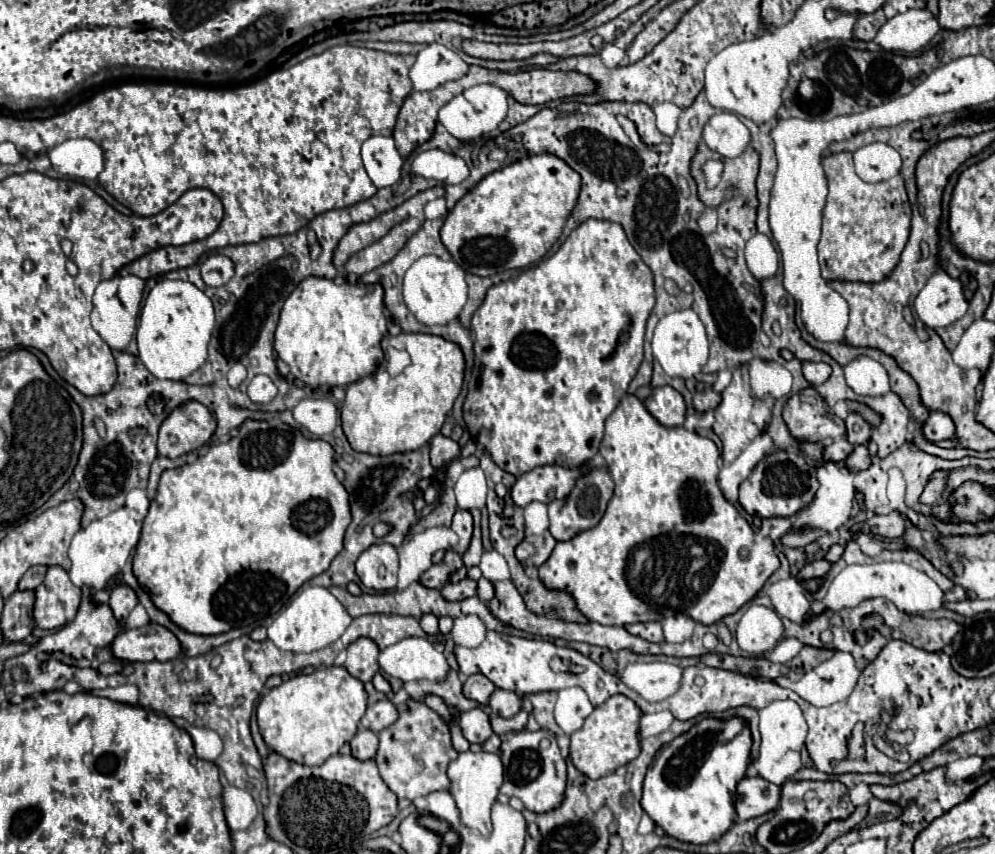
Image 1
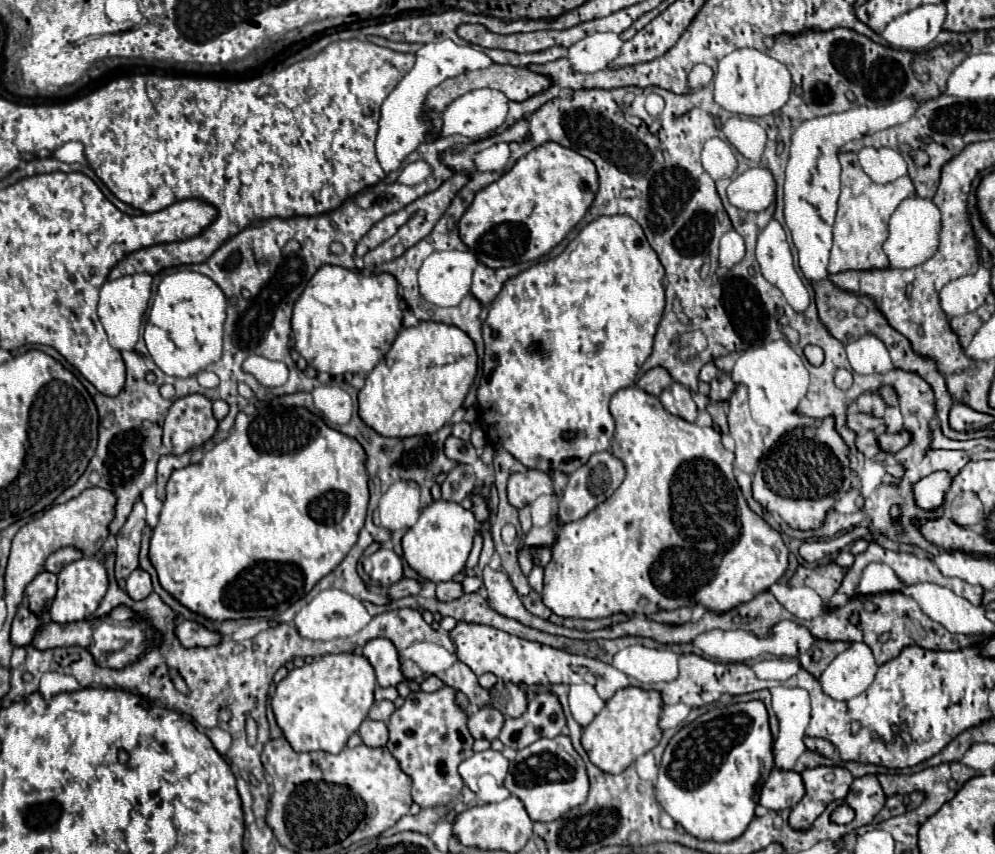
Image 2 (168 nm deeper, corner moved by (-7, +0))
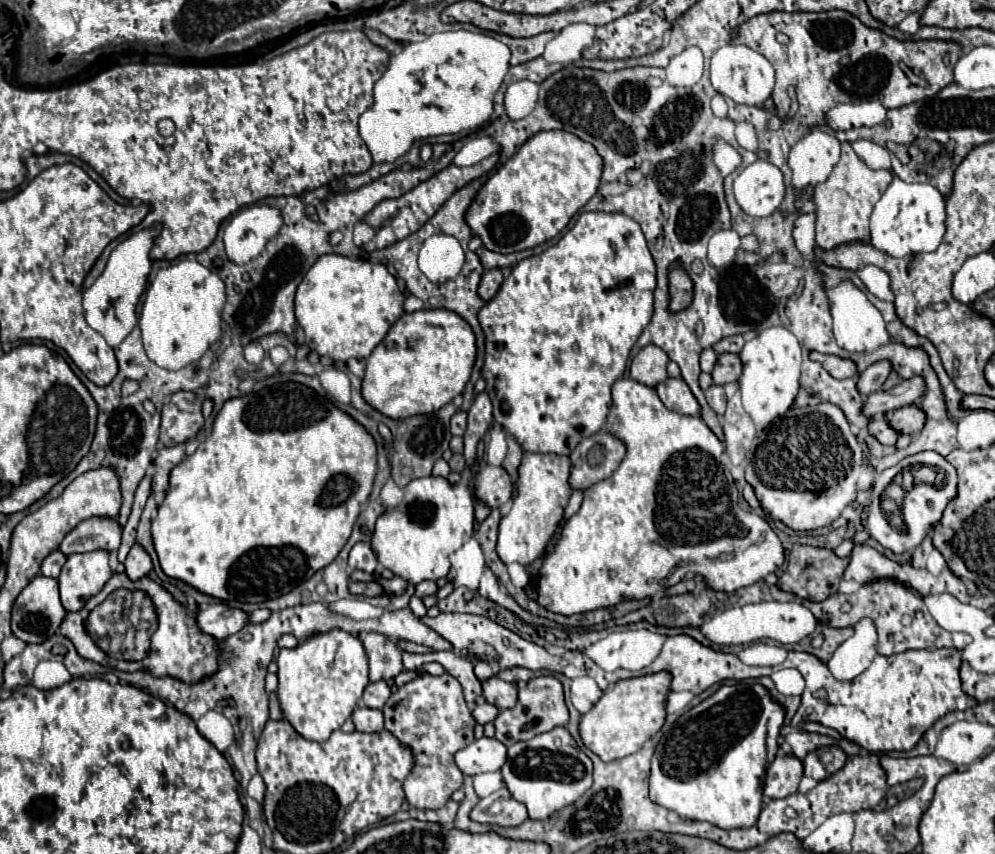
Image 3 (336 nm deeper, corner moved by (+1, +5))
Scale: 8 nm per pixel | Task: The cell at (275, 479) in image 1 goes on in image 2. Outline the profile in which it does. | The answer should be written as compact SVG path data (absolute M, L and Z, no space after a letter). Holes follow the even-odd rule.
M276 404L276 406L262 408L262 414L260 414L260 410L240 412L236 416L232 434L224 442L210 448L204 454L202 462L174 470L166 484L164 506L162 506L156 528L152 530L150 554L148 554L152 566L158 572L158 580L162 584L162 588L168 594L172 594L182 606L192 610L194 614L200 614L214 622L240 620L240 618L274 620L278 616L278 604L280 604L280 614L282 614L296 600L306 596L322 576L330 574L344 560L344 556L350 552L350 548L356 544L358 532L364 526L366 508L368 508L368 474L366 474L364 458L366 458L364 450L354 438L328 428L318 414L312 414L306 408L294 408L294 414L292 414L290 408L284 408L284 406L278 408L278 404Z

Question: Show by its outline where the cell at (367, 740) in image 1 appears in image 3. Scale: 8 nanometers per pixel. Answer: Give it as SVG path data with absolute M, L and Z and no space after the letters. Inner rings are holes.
M360 705L352 713L352 721L354 721L356 729L364 731L364 733L376 733L376 731L384 729L384 717L382 717L380 709L366 709L364 705Z

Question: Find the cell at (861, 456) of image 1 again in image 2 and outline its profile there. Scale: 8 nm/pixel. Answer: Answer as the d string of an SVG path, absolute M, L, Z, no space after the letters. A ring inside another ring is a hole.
M898 432L898 434L880 434L878 436L878 446L882 452L886 454L896 454L898 450L902 450L906 444L910 442L910 434L908 432Z

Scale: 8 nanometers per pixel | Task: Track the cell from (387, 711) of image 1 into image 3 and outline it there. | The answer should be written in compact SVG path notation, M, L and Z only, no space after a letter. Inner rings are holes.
M376 681L376 683L368 683L368 687L364 689L362 701L366 707L372 709L382 709L382 705L388 701L390 697L390 687L386 681Z

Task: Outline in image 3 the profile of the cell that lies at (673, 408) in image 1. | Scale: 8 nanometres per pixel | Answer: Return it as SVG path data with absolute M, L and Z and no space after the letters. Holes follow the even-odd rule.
M668 377L656 387L662 403L682 415L700 415L700 405L682 377Z

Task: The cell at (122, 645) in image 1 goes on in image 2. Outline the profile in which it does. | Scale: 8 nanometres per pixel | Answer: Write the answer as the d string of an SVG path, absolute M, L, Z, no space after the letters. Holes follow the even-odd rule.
M196 622L176 624L174 634L180 640L180 644L186 648L194 648L194 646L206 646L208 648L208 646L214 646L220 642L220 634L206 630L204 626L200 626Z

